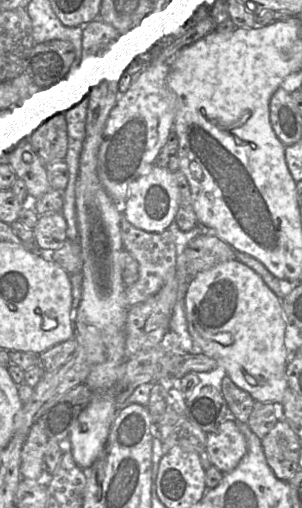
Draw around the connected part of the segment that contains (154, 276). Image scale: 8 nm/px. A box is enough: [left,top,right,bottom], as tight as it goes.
[120,215,176,307]

